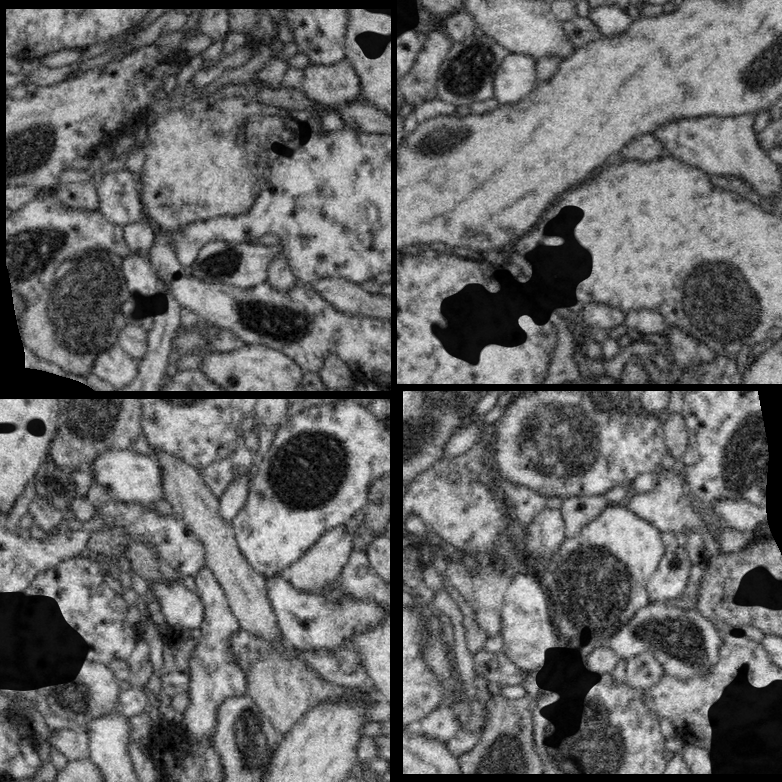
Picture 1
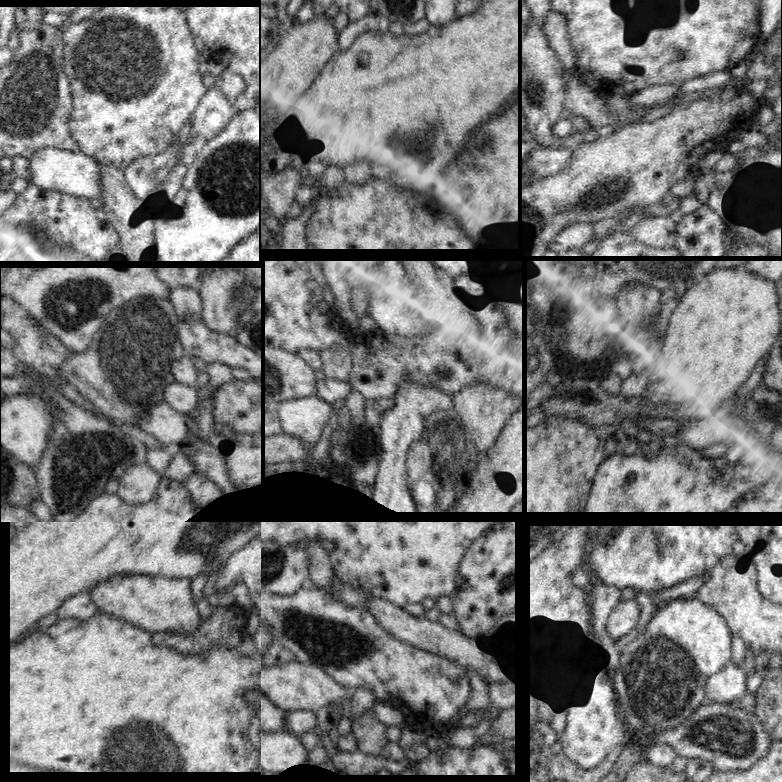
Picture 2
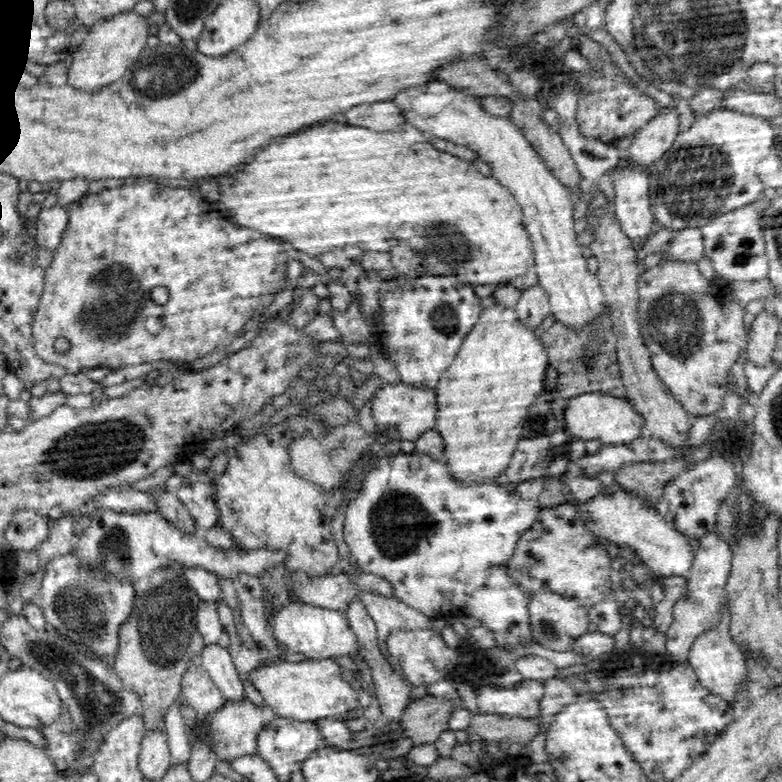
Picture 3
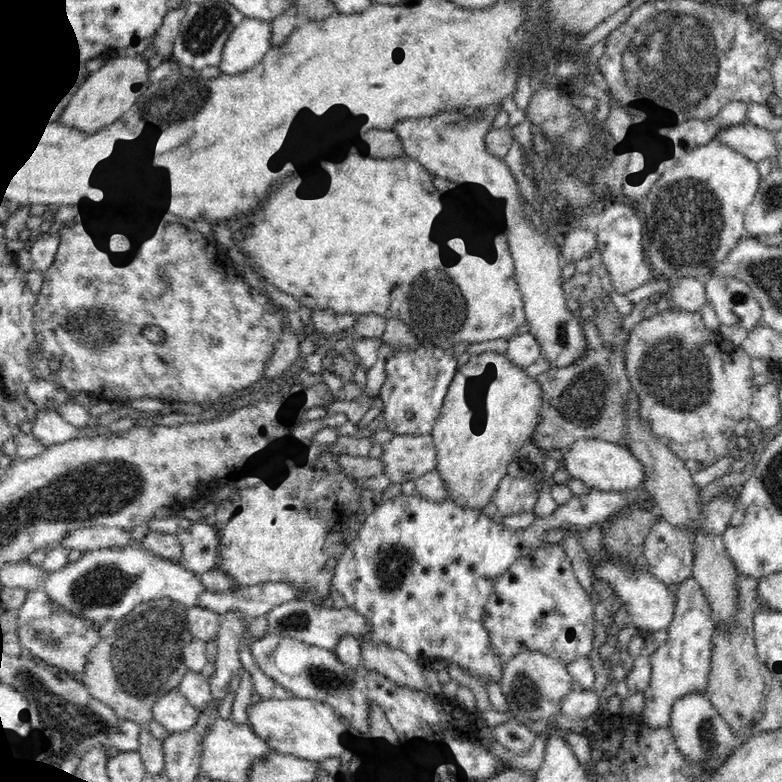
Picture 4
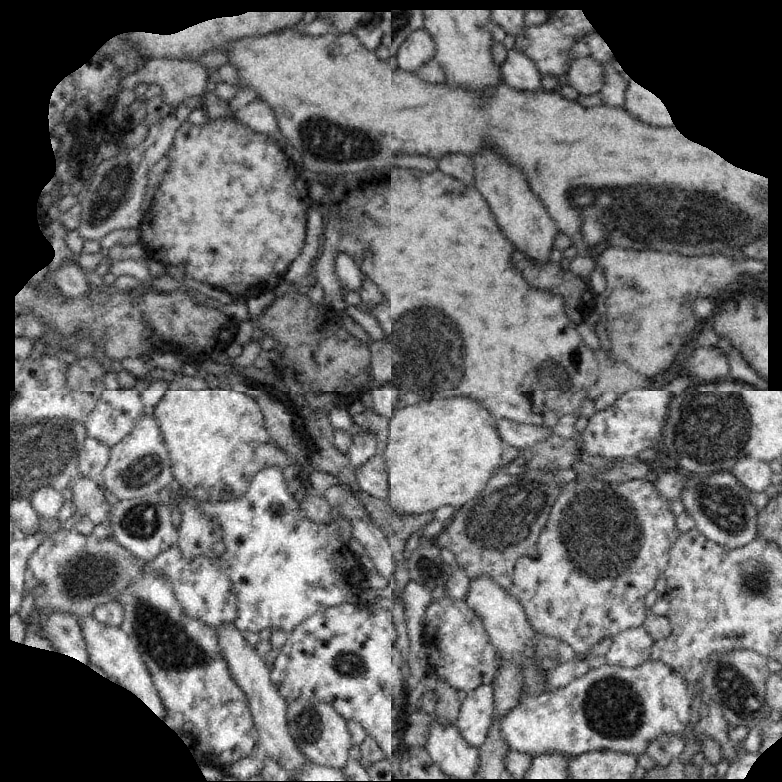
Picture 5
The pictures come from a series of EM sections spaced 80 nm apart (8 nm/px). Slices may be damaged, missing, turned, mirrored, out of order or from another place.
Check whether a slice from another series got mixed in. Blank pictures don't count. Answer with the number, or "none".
none

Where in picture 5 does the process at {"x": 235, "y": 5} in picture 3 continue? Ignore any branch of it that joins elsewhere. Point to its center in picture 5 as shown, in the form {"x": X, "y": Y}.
{"x": 418, "y": 49}

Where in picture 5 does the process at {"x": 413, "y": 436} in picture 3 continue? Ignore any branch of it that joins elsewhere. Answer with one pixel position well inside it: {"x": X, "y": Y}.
{"x": 373, "y": 477}

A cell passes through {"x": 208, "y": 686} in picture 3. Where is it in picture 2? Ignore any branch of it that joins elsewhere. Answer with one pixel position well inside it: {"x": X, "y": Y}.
{"x": 163, "y": 422}

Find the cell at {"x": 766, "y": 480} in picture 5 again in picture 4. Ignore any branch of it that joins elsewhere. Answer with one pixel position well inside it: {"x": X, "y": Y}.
{"x": 773, "y": 206}

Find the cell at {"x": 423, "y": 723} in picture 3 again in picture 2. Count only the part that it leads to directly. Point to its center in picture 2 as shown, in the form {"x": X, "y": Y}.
{"x": 371, "y": 735}

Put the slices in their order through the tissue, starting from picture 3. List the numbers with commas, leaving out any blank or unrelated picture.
3, 4, 1, 2, 5

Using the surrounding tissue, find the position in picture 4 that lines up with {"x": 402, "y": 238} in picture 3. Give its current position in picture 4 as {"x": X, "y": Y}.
{"x": 401, "y": 300}

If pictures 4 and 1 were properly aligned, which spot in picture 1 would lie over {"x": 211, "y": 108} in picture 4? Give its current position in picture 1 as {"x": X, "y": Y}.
{"x": 485, "y": 142}

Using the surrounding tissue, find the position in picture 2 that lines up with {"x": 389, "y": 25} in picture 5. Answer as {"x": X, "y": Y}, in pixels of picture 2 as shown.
{"x": 387, "y": 8}

